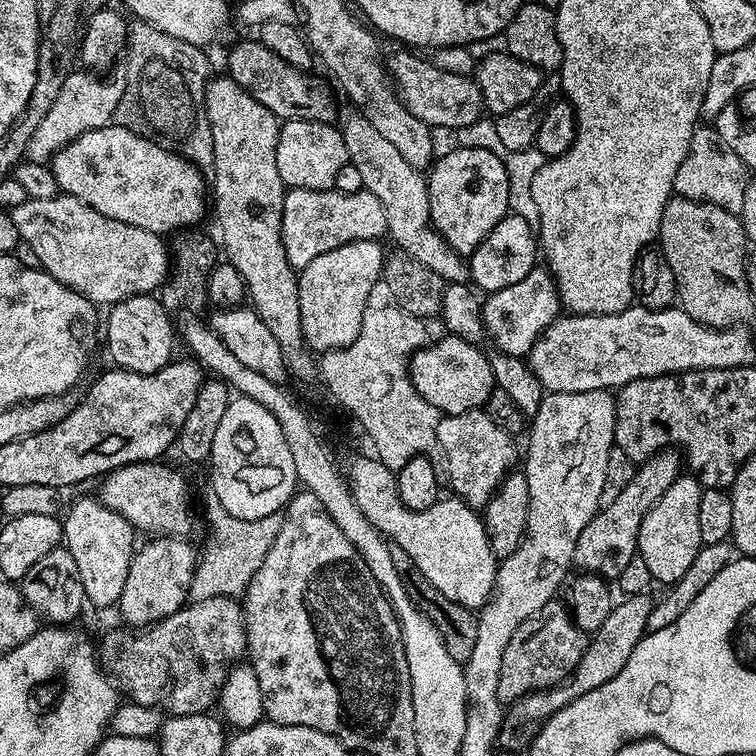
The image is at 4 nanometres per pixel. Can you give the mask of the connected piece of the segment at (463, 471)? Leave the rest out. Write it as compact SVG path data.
M482 410L467 412L466 414L454 414L453 416L441 415L436 442L439 455L441 457L444 455L442 472L446 477L447 487L449 484L456 491L453 492L455 499L464 500L477 510L483 509L484 505L488 503L493 492L500 484L502 477L515 465L512 463L515 460L517 463L518 460L518 452L516 456L517 441L510 434L506 434L506 430L501 430L500 427L494 426L494 422L490 422L490 418Z

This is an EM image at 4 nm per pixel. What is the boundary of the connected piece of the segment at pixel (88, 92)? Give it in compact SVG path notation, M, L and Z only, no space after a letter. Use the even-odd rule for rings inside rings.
M74 70L62 82L62 90L58 90L58 98L54 98L54 106L50 106L42 122L38 122L38 130L30 137L30 142L24 151L27 159L48 164L56 156L62 146L74 142L87 132L106 128L112 124L114 110L118 110L118 102L122 102L124 93L124 77L116 74L100 75L87 70ZM105 79L105 80L104 80Z

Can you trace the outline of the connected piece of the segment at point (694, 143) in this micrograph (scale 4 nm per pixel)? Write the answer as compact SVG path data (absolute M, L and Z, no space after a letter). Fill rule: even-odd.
M697 127L690 142L690 150L686 158L682 158L682 166L678 166L678 174L672 179L672 190L675 195L685 196L687 200L697 200L718 206L727 212L743 213L746 202L746 190L750 179L750 170L722 142L722 138L716 133L715 127Z

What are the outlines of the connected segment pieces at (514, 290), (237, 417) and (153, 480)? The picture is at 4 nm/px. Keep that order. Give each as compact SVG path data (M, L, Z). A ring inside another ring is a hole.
M544 266L532 268L530 274L522 278L522 282L514 282L514 286L506 286L506 290L487 293L480 306L484 330L487 339L496 343L495 351L521 358L527 357L534 342L561 312L560 295L552 281L552 273Z
M241 396L229 401L225 416L222 417L217 433L214 434L214 445L211 446L208 466L208 482L214 486L224 510L237 519L254 521L277 515L295 495L298 486L294 456L286 443L281 424L261 403Z
M147 460L127 464L107 473L99 481L98 499L110 510L122 514L137 533L152 532L157 537L187 537L192 528L192 508L188 505L188 486L184 476L165 462Z

